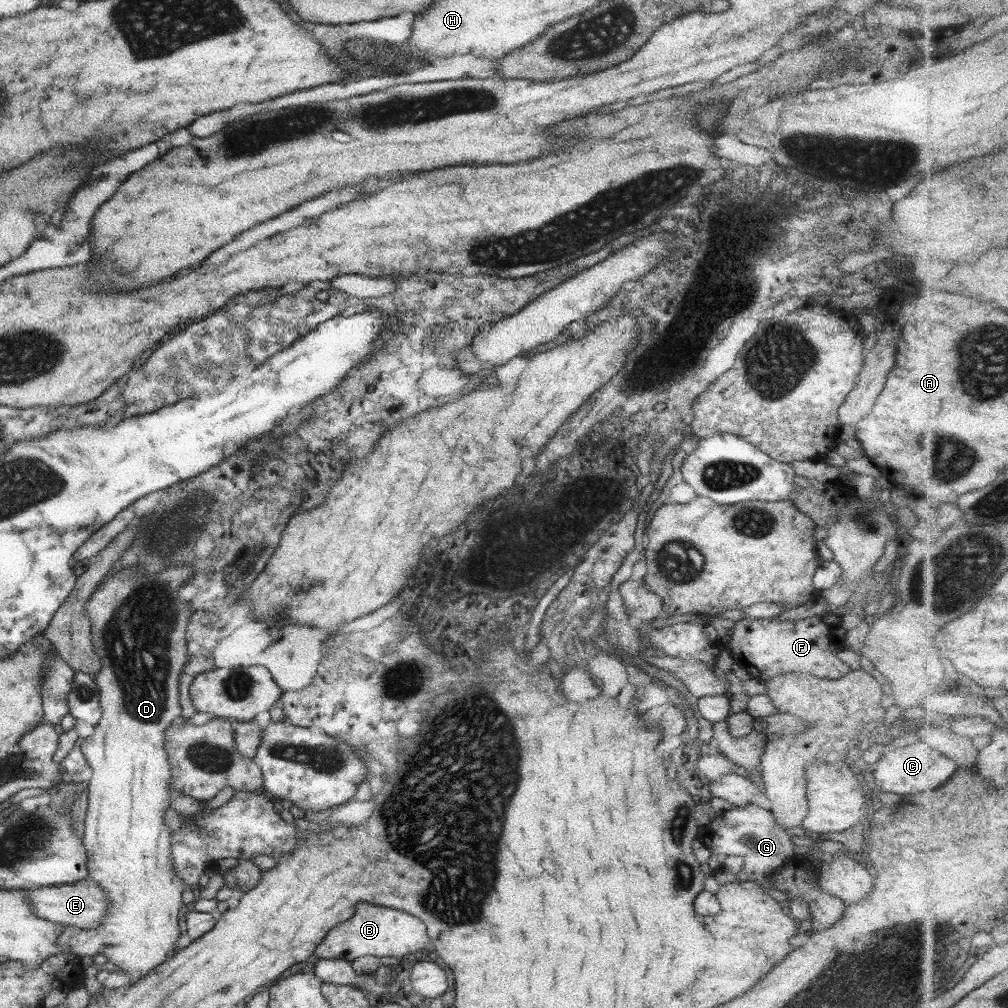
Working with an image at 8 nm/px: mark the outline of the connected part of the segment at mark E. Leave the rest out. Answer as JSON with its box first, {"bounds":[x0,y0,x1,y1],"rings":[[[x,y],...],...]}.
{"bounds":[25,880,109,929],"rings":[[[79,880],[74,884],[49,885],[36,889],[25,889],[27,902],[31,904],[37,918],[43,918],[49,924],[72,926],[80,929],[95,927],[107,913],[109,900],[107,894],[89,880]]]}

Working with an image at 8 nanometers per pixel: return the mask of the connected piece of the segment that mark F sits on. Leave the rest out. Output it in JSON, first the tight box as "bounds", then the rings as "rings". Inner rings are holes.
{"bounds":[727,614,850,681],"rings":[[[827,614],[808,616],[795,621],[779,620],[776,617],[768,619],[743,618],[734,622],[732,635],[727,642],[729,652],[737,664],[742,664],[746,671],[757,681],[770,679],[776,674],[786,672],[801,672],[806,675],[818,676],[819,678],[836,679],[845,676],[850,668],[843,663],[835,654],[844,647],[843,639],[839,632],[831,625],[825,624]]]}

